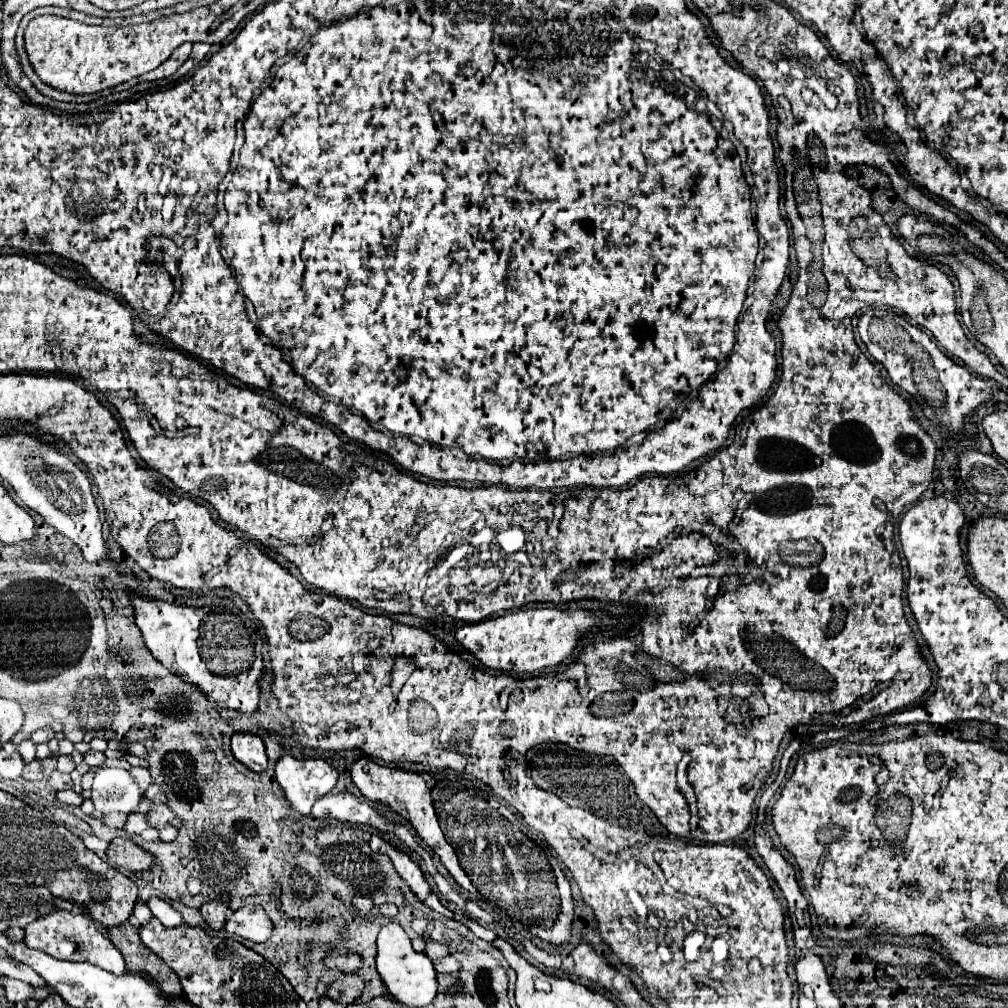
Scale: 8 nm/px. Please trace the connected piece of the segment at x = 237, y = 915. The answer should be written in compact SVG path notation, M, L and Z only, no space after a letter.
M250 904L240 910L234 910L230 914L230 918L226 920L224 928L234 936L248 938L252 942L264 942L270 938L274 924L272 924L270 916L264 914L264 908Z

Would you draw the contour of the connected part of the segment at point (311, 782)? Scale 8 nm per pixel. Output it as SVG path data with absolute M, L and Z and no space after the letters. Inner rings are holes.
M284 754L274 764L274 776L284 788L292 808L300 814L310 814L316 800L332 792L338 782L336 768L324 758L296 758Z

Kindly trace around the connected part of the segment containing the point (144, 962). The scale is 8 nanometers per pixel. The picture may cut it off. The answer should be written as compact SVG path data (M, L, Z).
M126 920L120 928L108 928L108 938L122 952L126 966L132 970L146 970L154 980L160 982L160 988L166 994L180 994L182 984L178 976L156 956L150 948L146 948L138 936L138 930Z

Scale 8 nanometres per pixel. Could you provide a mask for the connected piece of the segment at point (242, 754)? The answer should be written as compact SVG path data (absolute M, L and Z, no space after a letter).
M238 732L232 736L232 754L254 772L266 770L268 760L264 752L264 740L252 732Z

